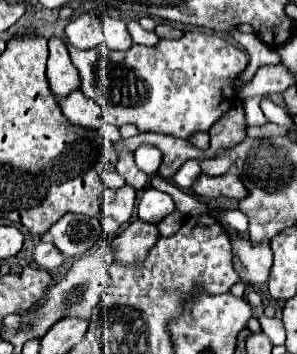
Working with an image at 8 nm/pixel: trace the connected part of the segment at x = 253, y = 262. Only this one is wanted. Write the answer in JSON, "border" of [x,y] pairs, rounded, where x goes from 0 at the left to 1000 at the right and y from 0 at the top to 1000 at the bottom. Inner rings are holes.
{"border":[[[838,669],[778,675],[785,692],[785,749],[805,771],[811,794],[832,805],[879,805],[906,788],[906,760],[919,749],[919,715],[906,681],[879,681],[852,692]]]}

